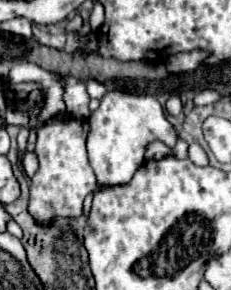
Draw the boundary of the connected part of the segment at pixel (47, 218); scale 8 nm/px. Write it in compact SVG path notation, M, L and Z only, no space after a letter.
M66 116L64 120L56 120L38 128L36 156L40 168L30 182L28 202L28 212L32 214L36 224L52 226L56 218L78 218L82 214L84 198L96 190L96 176L92 166L88 166L86 156L88 132L90 124L74 116Z

